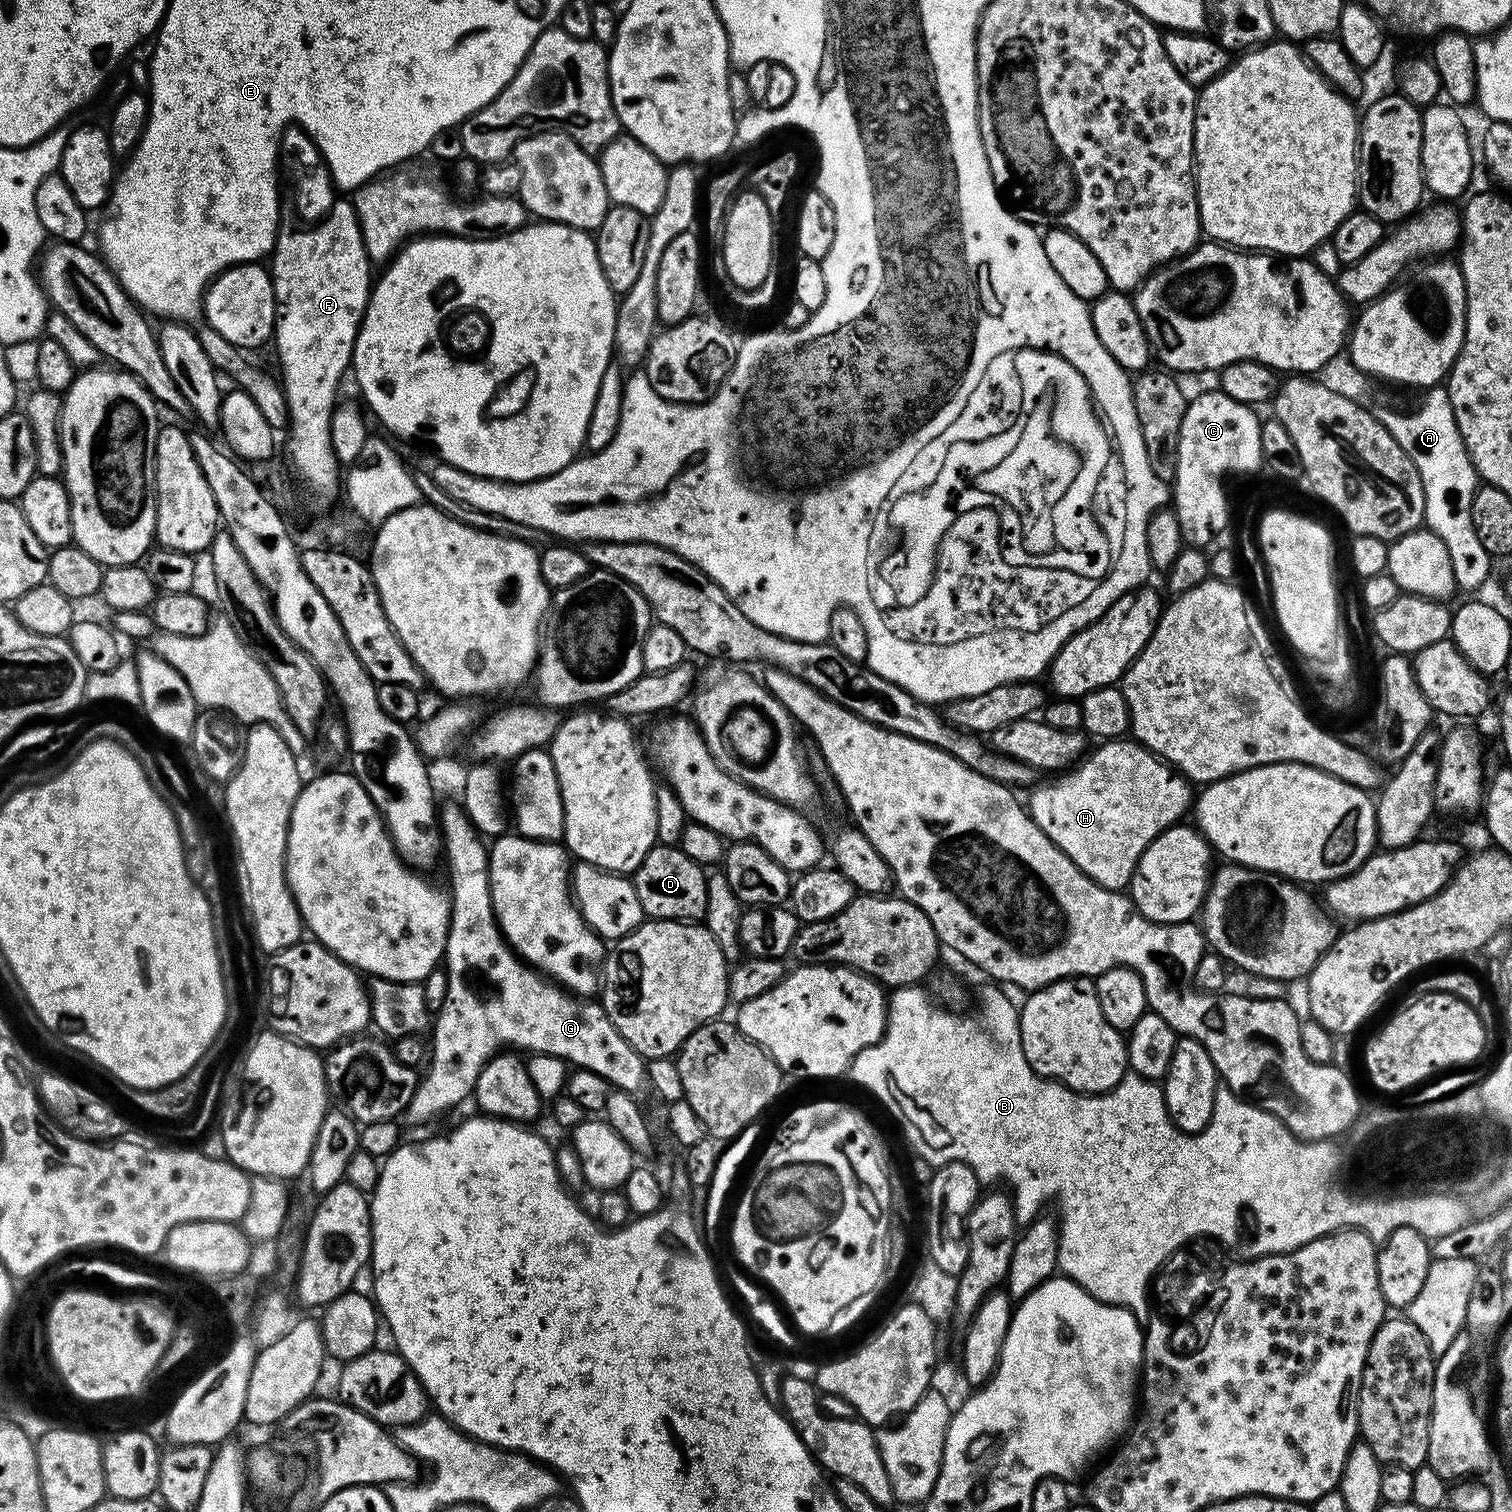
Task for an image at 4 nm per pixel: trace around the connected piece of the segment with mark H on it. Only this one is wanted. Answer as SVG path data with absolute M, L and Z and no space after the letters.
M1117 738L1099 745L1087 753L1086 758L1081 759L1071 770L1064 770L1055 777L1053 784L1044 784L1031 789L1032 797L1026 800L1028 815L1032 817L1032 821L1048 835L1050 842L1054 842L1054 846L1058 846L1058 850L1062 850L1062 854L1066 854L1070 858L1070 862L1074 862L1074 866L1078 866L1085 872L1095 884L1101 884L1103 888L1113 890L1124 890L1132 883L1132 875L1136 869L1136 863L1140 860L1141 854L1146 850L1146 846L1150 846L1150 842L1154 842L1154 838L1160 832L1165 832L1167 828L1173 827L1177 822L1183 821L1184 811L1191 809L1194 804L1194 788L1189 781L1185 780L1179 772L1170 764L1164 763L1160 757L1156 756L1149 748L1142 747L1131 738Z

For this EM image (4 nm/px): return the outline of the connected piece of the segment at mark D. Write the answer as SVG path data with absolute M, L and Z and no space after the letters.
M657 843L646 854L646 858L642 858L642 866L636 868L634 883L645 917L685 922L703 921L708 901L708 876L702 865L690 859L679 846Z

